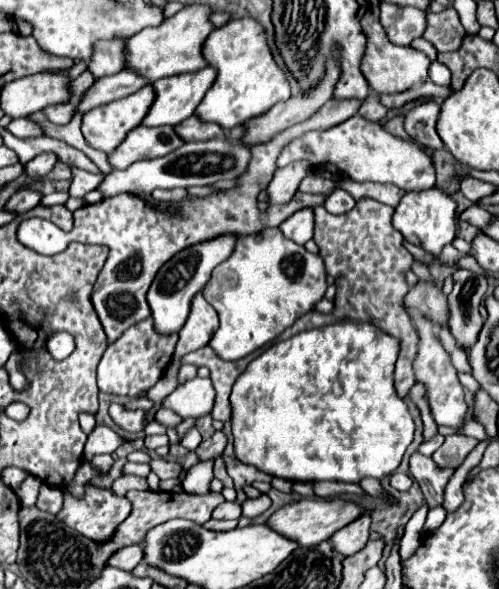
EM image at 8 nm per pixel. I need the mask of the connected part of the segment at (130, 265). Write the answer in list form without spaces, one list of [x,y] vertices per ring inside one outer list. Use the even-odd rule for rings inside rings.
[[[328,100],[328,104],[324,104],[324,108],[320,108],[306,122],[300,122],[300,124],[280,132],[280,136],[274,136],[268,144],[260,144],[260,146],[252,148],[250,150],[250,154],[252,154],[250,164],[248,164],[246,172],[242,172],[236,178],[234,188],[218,190],[208,196],[186,196],[186,208],[178,208],[176,212],[156,210],[156,208],[148,206],[136,194],[120,194],[120,196],[104,198],[102,202],[78,208],[74,212],[74,230],[72,232],[62,232],[58,226],[54,226],[48,220],[42,220],[42,218],[22,220],[18,226],[18,240],[24,246],[36,250],[38,254],[46,254],[46,256],[62,252],[66,249],[68,242],[88,242],[88,244],[98,242],[98,244],[106,244],[110,248],[110,256],[104,264],[106,268],[102,268],[98,282],[96,282],[96,288],[92,292],[92,304],[100,316],[100,322],[102,322],[104,332],[108,336],[108,344],[112,344],[124,334],[124,330],[128,330],[136,322],[150,316],[150,306],[146,302],[148,288],[152,286],[156,272],[176,252],[180,252],[200,240],[208,240],[212,236],[218,236],[218,234],[232,232],[238,236],[246,236],[246,234],[260,232],[266,226],[280,226],[284,218],[288,218],[292,212],[304,208],[304,204],[308,204],[308,206],[318,204],[320,206],[324,202],[324,196],[302,194],[302,192],[296,192],[296,196],[288,204],[272,204],[268,208],[268,212],[260,212],[256,204],[258,204],[260,190],[264,190],[268,186],[270,178],[276,170],[276,158],[284,150],[284,144],[288,144],[290,140],[294,140],[310,130],[338,126],[340,122],[354,116],[358,112],[360,104],[362,102],[358,102],[358,100],[342,100],[342,102]]]

